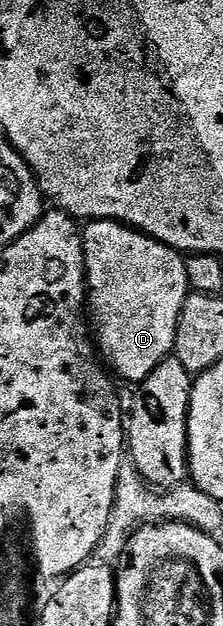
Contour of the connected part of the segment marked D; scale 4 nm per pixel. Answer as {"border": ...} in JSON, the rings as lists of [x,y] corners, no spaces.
{"border":[[[117,220],[88,221],[83,228],[81,247],[85,249],[87,312],[95,329],[96,347],[104,363],[114,373],[117,371],[123,379],[130,380],[131,385],[137,386],[172,353],[177,319],[183,302],[191,291],[187,282],[185,256],[155,238],[144,236],[127,224],[120,224]]]}

